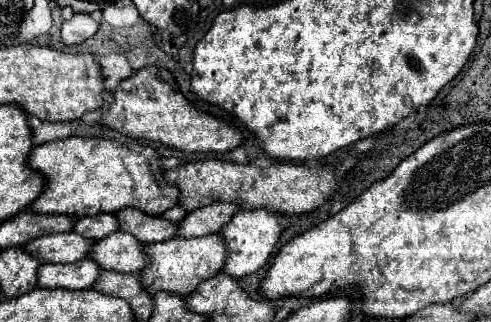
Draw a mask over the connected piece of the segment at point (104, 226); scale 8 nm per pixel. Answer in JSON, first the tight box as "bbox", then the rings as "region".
{"bbox":[73,214,115,240],"region":[[[97,214],[79,218],[73,226],[73,232],[87,236],[89,240],[101,240],[115,232],[115,216],[113,214]]]}

